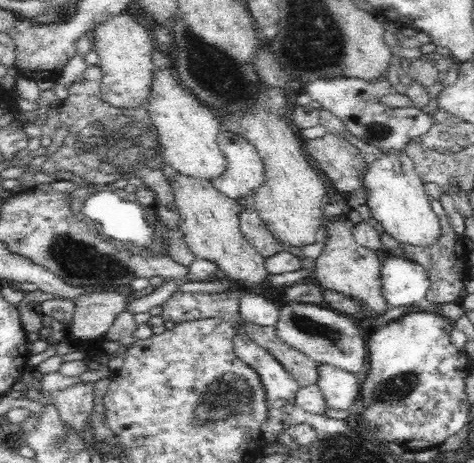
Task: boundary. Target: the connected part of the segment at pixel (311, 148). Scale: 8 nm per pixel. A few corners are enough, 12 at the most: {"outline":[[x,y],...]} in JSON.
{"outline":[[327,133],[306,140],[307,154],[337,191],[361,187],[366,149]]}

